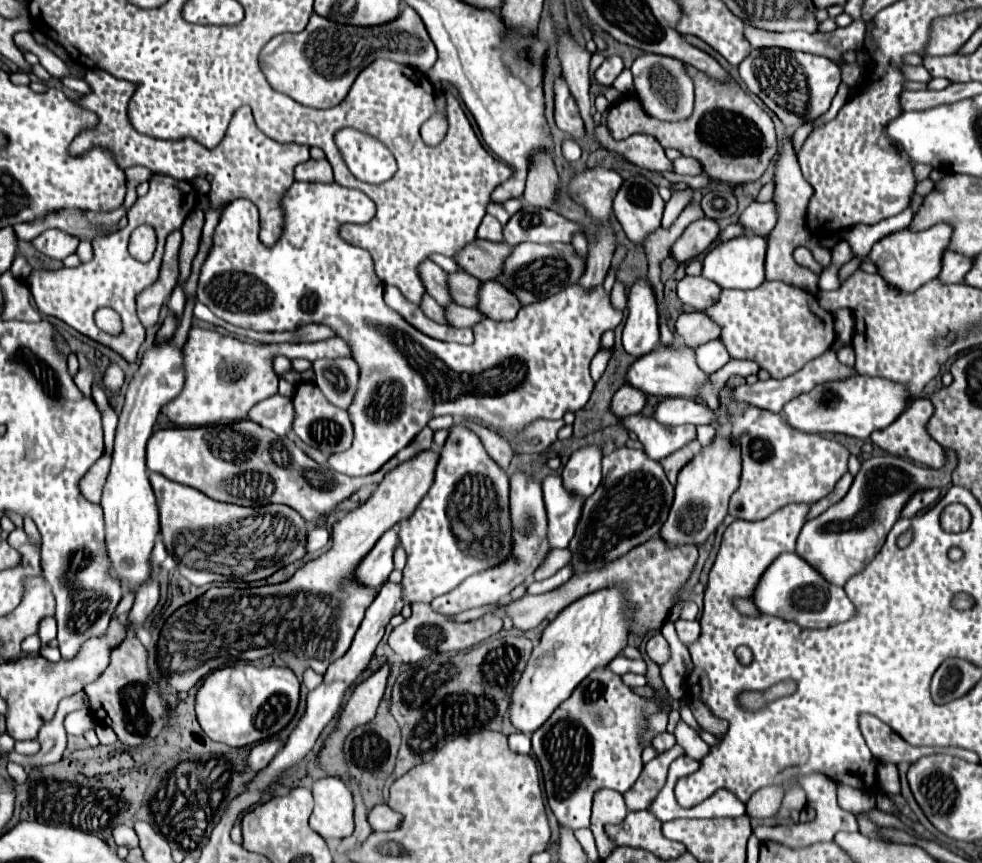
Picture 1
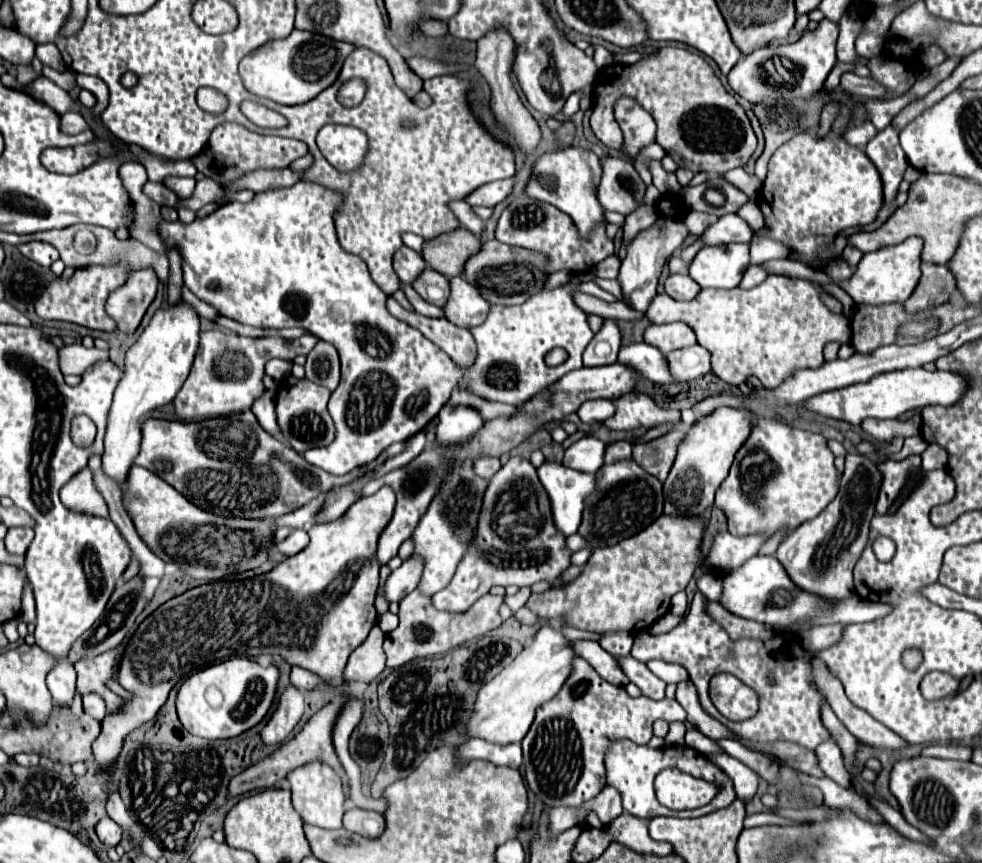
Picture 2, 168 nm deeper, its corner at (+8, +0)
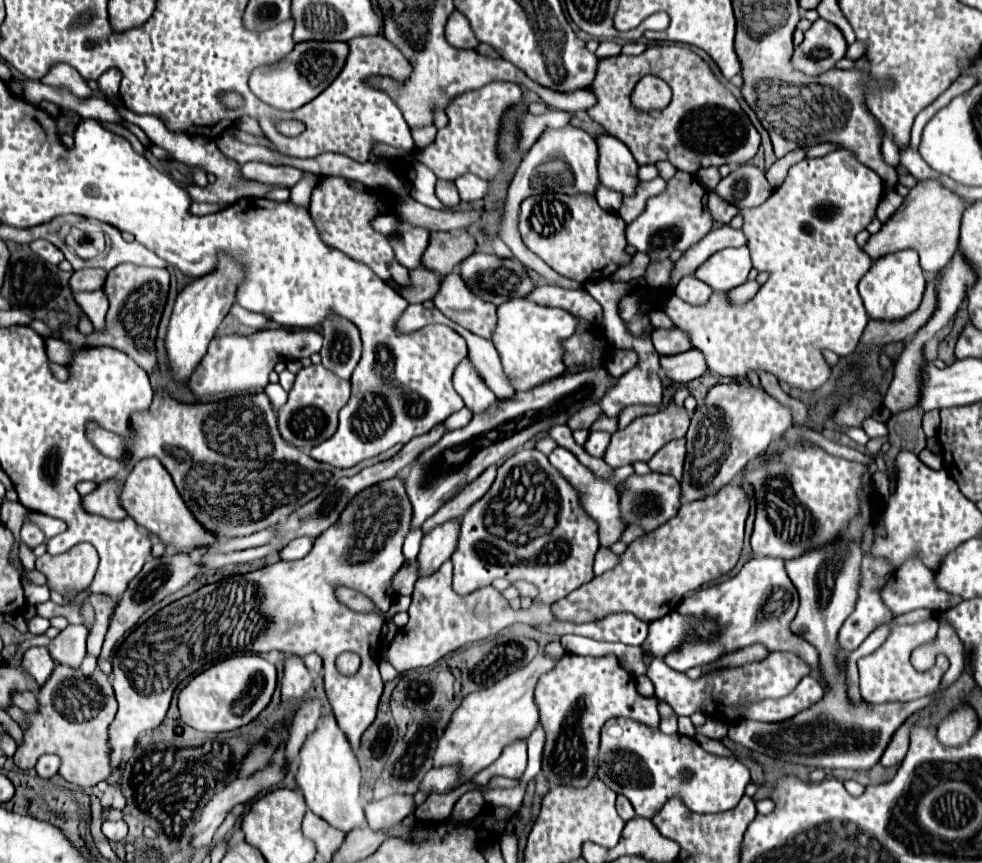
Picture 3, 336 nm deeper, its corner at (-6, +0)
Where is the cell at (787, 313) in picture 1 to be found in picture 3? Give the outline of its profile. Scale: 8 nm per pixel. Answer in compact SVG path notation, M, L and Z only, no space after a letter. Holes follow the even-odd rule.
M836 150L822 158L806 158L794 164L788 170L784 184L776 188L764 204L742 208L742 232L746 236L752 266L758 272L768 272L768 280L760 286L758 294L744 306L734 306L720 294L712 294L706 306L692 306L676 294L668 294L668 298L662 300L662 310L672 318L676 328L688 334L692 348L704 354L710 372L742 380L744 370L748 368L754 372L768 370L790 386L816 390L830 376L830 366L820 350L828 348L838 356L852 354L868 324L868 314L856 286L868 272L872 260L860 250L854 238L874 218L880 198L880 176L846 150Z

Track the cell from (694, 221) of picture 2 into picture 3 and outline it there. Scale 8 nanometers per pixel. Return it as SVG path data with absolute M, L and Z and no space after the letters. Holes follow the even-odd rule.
M710 192L710 200L708 200L708 208L714 216L716 222L722 222L722 224L728 224L736 214L738 214L738 208L726 200L722 200L716 192Z

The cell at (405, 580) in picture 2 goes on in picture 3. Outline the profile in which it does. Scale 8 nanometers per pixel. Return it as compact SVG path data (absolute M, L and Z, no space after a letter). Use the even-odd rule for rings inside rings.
M452 518L436 526L422 538L422 546L418 554L420 574L436 572L436 568L440 568L440 564L444 564L444 560L452 556L452 552L456 550L458 532L460 532L460 522L458 518Z

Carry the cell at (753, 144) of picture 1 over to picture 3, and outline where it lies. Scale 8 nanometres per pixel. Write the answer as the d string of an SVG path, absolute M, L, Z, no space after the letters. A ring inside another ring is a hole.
M652 44L652 46L648 46L638 56L618 54L618 56L610 56L610 58L600 58L598 70L596 70L596 78L588 86L588 90L596 96L596 104L586 110L588 116L594 122L598 122L600 126L604 126L608 134L612 134L618 140L622 140L630 148L634 160L640 166L642 164L656 164L660 160L666 160L672 166L676 166L676 170L684 170L684 172L694 174L696 170L706 168L706 166L744 164L744 162L752 160L752 156L758 152L760 134L756 132L756 128L752 126L748 116L742 112L738 100L720 84L720 80L714 78L712 70L708 68L708 64L698 54L694 54L692 50L688 50L684 46ZM646 74L658 76L666 84L670 84L670 88L672 88L672 102L664 110L638 112L632 106L630 96L634 92L634 86Z

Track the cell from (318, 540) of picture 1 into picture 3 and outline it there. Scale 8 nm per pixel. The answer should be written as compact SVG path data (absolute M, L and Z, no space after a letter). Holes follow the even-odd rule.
M296 538L296 540L292 540L286 548L282 548L282 552L280 552L280 560L300 560L300 558L304 558L308 552L310 552L310 548L312 548L312 538Z

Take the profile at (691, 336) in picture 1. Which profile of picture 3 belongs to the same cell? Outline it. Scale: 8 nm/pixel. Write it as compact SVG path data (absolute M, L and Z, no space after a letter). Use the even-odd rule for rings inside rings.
M680 328L654 330L652 344L658 354L678 354L678 352L686 352L688 348L692 348L688 344L688 336L684 336L684 332L680 332Z

